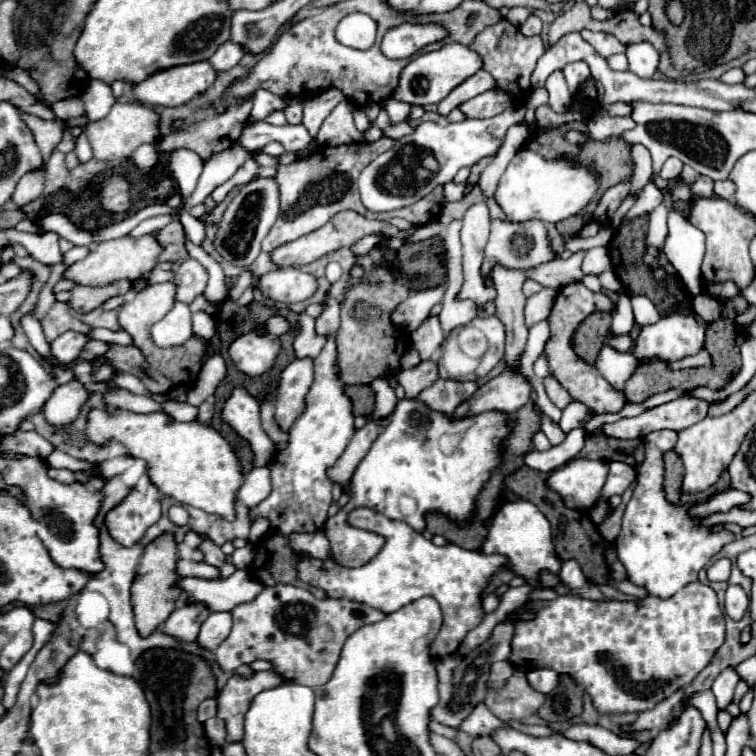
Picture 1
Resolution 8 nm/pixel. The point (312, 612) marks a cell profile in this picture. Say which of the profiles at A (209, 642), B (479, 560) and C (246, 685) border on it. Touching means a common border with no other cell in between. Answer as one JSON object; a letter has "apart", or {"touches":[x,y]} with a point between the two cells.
{"A":{"touches":[230,630]},"B":{"touches":[357,602]},"C":{"touches":[281,674]}}

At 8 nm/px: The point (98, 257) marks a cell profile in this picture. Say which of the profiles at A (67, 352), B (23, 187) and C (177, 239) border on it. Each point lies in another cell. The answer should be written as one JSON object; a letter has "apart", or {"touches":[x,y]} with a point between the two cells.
{"A":"apart","B":"apart","C":{"touches":[162,245]}}

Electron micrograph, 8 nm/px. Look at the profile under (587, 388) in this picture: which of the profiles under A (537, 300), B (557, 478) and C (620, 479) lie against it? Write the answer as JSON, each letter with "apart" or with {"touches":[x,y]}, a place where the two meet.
{"A":{"touches":[553,303]},"B":"apart","C":"apart"}

